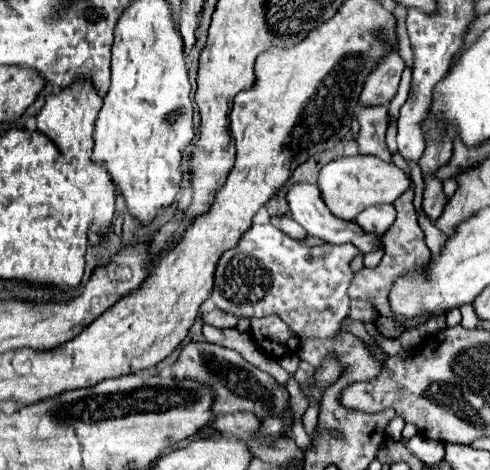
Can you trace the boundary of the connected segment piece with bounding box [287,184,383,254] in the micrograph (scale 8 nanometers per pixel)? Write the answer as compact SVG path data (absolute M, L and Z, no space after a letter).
M293 184L287 192L287 202L289 202L289 210L291 210L293 220L299 222L307 230L307 234L317 236L327 244L347 244L347 242L351 242L355 248L359 248L361 254L383 250L383 234L365 232L355 220L341 220L341 218L333 216L331 210L327 208L327 204L321 198L321 190L315 184Z

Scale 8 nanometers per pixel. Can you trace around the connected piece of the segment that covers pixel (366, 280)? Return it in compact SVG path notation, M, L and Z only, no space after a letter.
M413 190L401 194L393 204L397 208L397 220L385 234L385 254L383 254L381 264L377 268L361 268L359 272L353 274L351 284L349 284L349 296L375 304L375 308L379 310L381 316L389 316L387 294L389 294L389 288L393 286L393 280L397 280L397 276L401 276L401 272L409 272L409 268L417 268L417 264L421 264L421 260L427 260L431 256L429 248L423 242L423 230L417 224L417 216L415 216L415 208L413 208Z

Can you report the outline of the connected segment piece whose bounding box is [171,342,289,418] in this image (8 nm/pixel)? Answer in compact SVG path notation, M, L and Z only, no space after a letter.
M209 342L185 344L179 358L171 366L171 376L177 380L197 380L199 384L209 386L215 394L211 406L213 414L251 410L257 418L261 418L269 412L281 412L281 408L285 408L285 400L289 398L285 386L277 384L267 372L251 366L239 352Z

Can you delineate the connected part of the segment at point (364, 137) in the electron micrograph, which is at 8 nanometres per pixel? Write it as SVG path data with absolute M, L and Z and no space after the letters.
M375 106L375 108L363 108L359 114L359 154L373 154L381 160L389 162L391 152L385 144L385 132L389 124L387 106Z

